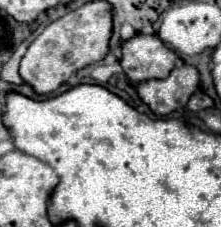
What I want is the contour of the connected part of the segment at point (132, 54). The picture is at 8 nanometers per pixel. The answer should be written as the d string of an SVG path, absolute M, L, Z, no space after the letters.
M135 34L131 40L125 40L121 48L121 68L125 76L135 84L151 78L167 78L177 58L175 52L169 50L155 34Z

